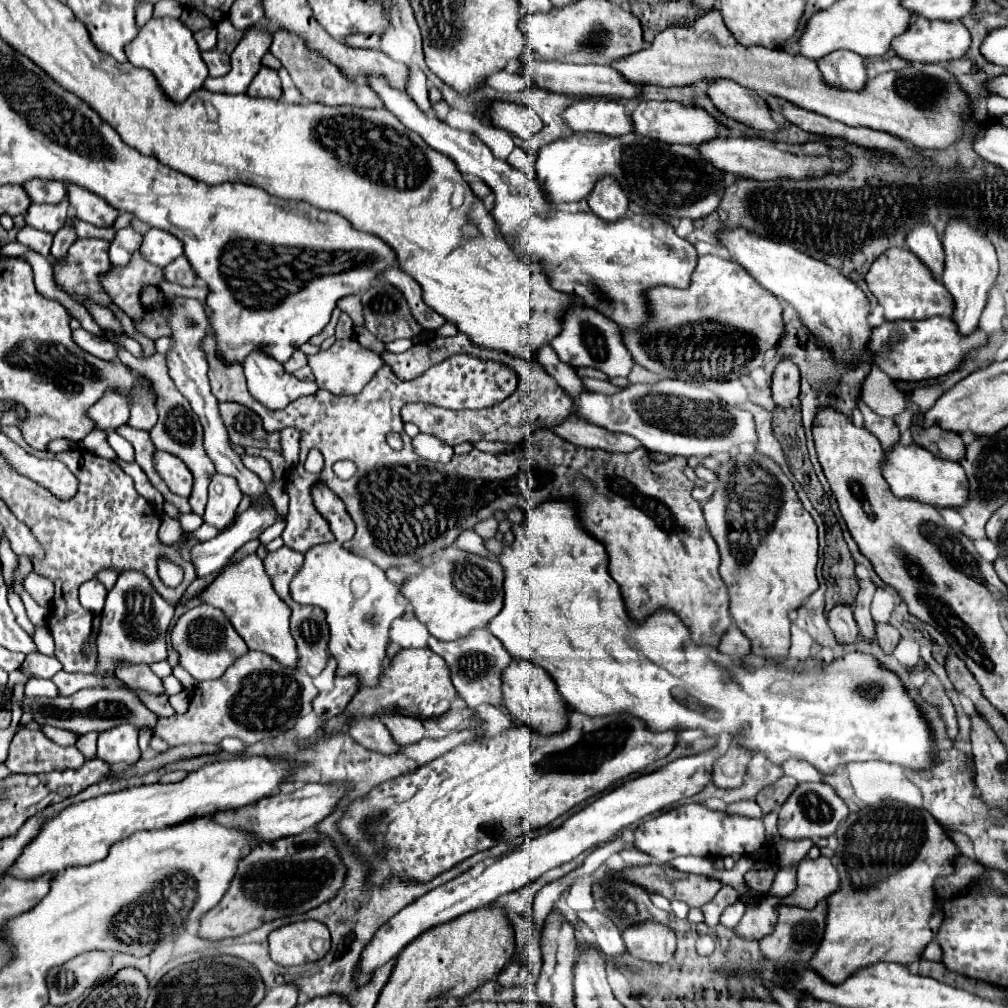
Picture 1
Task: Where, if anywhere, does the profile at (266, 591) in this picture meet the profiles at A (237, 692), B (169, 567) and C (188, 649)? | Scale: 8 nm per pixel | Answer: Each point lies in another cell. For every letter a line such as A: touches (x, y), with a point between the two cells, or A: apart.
A: touches (273, 659)
B: apart
C: touches (230, 622)

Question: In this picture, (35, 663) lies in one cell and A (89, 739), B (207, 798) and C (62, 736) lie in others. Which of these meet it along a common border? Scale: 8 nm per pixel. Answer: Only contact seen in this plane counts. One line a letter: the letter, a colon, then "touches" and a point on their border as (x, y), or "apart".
A: apart
B: apart
C: apart

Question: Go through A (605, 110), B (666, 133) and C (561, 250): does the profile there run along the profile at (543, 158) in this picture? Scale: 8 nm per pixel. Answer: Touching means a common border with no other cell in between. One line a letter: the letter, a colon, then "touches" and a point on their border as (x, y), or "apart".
A: touches (607, 134)
B: touches (662, 141)
C: touches (657, 214)

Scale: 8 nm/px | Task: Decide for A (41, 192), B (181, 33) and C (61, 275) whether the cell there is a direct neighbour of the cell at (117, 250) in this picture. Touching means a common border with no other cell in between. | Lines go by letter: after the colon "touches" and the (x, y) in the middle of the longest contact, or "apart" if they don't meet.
A: apart
B: apart
C: touches (108, 253)

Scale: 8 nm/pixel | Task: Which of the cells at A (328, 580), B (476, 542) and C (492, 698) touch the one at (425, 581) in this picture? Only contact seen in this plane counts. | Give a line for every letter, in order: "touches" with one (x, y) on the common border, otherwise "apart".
A: touches (403, 593)
B: touches (474, 553)
C: touches (451, 640)

